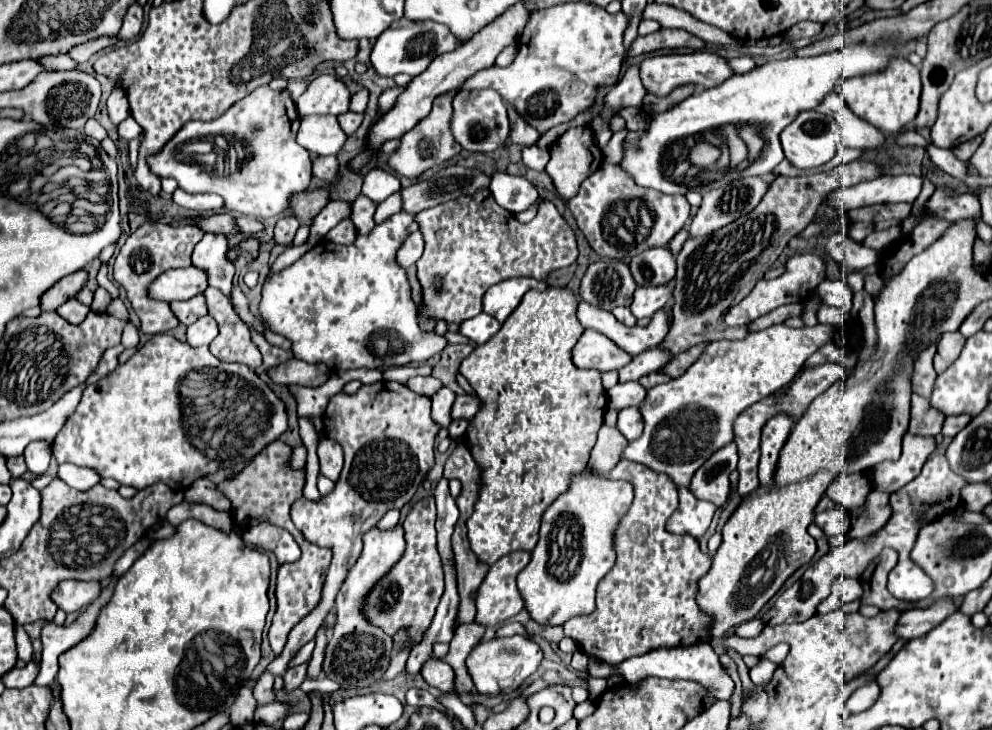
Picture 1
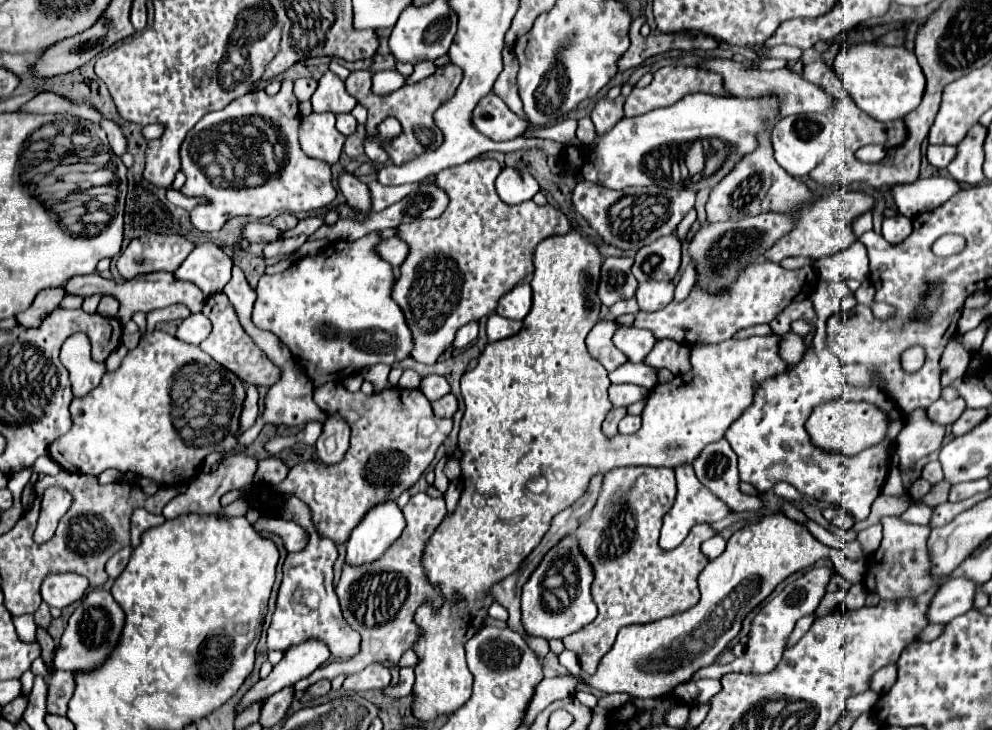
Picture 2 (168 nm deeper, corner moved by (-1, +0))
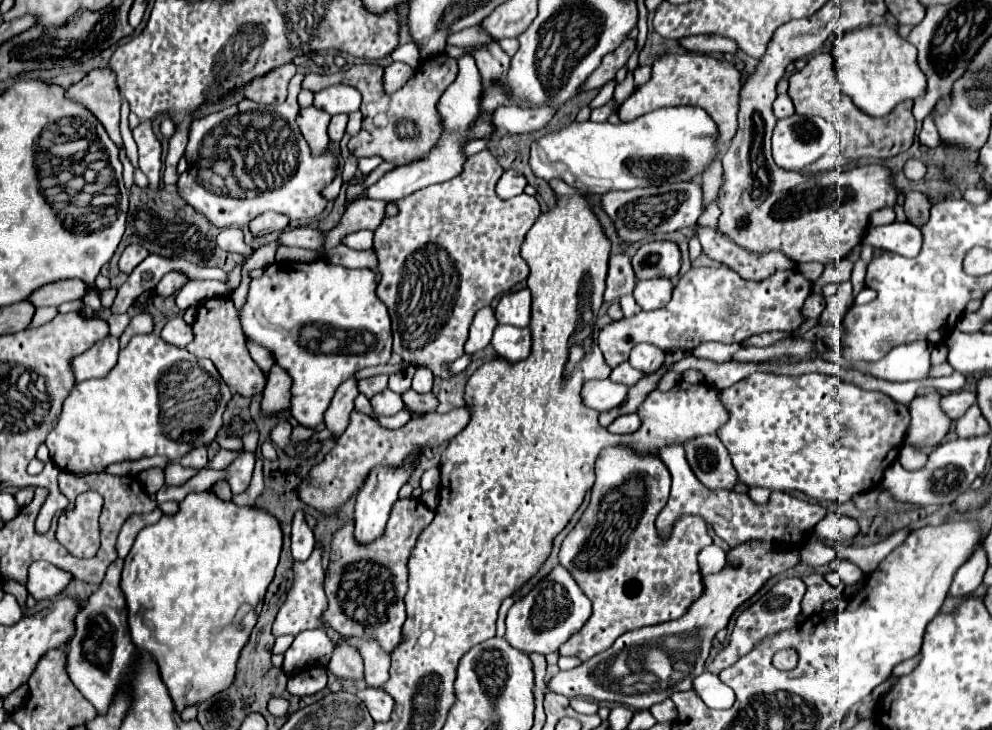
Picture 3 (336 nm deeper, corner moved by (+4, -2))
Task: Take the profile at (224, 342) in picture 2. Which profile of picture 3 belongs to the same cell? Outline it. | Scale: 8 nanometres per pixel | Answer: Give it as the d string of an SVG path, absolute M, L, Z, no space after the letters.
M228 296L210 298L202 302L198 308L196 322L194 322L194 340L188 344L188 350L198 358L210 358L232 392L242 396L256 396L262 394L266 386L266 376L260 370L260 366L250 358L242 334L244 332L240 328L240 320L236 316L232 300Z

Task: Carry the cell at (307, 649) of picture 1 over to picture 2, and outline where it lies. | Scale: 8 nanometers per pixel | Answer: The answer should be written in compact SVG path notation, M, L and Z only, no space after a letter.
M307 638L291 648L285 650L283 660L273 668L273 672L259 680L243 698L239 712L249 706L255 700L263 700L271 694L275 694L275 690L283 690L285 686L293 686L295 682L299 682L301 678L307 678L309 674L313 674L319 666L323 666L329 660L331 652L327 648L327 644L319 638Z

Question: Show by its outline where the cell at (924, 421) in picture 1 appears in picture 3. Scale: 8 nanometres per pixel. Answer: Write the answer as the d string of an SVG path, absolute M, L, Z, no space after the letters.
M962 390L962 392L952 392L942 396L940 408L950 420L958 420L974 402L976 402L976 394Z

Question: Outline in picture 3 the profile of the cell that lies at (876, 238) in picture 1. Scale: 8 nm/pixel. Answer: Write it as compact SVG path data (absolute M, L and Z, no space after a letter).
M892 222L886 226L870 226L864 236L864 244L912 258L920 252L922 234L910 222Z

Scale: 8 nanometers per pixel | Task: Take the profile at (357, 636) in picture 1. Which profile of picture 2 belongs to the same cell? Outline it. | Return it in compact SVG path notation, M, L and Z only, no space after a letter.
M397 502L373 506L347 540L347 562L363 564L383 556L383 552L401 536L405 518Z

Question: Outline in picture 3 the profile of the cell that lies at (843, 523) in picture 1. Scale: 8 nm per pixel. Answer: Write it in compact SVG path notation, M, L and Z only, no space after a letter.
M828 512L820 522L818 526L814 528L818 538L820 540L836 540L836 542L844 542L844 540L850 540L858 534L858 524L856 520L852 520L850 516L846 514L838 514L838 512Z

